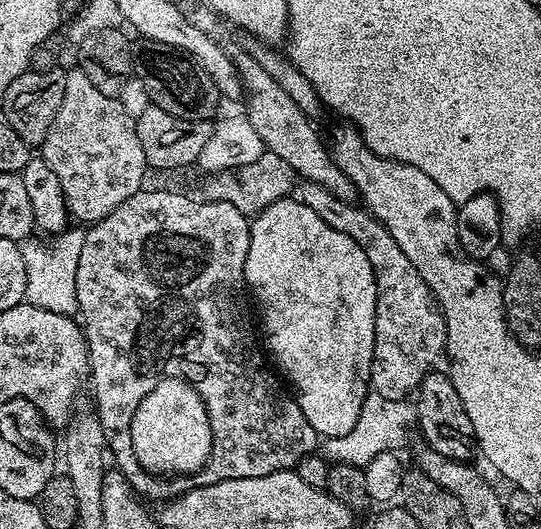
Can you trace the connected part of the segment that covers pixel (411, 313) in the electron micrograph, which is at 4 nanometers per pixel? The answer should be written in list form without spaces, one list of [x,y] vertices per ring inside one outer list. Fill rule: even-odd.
[[[309,182],[309,188],[297,192],[297,196],[305,196],[305,200],[309,200],[307,206],[313,208],[317,216],[325,216],[325,224],[337,228],[337,232],[345,232],[345,236],[361,244],[365,256],[369,256],[369,264],[375,273],[375,297],[379,299],[375,303],[377,364],[371,367],[371,384],[388,400],[410,399],[447,344],[447,325],[432,299],[430,288],[421,280],[417,268],[409,264],[409,256],[397,248],[397,240],[393,240],[386,228],[362,205],[341,200],[316,182]],[[386,294],[393,298],[393,302],[383,302]]]

